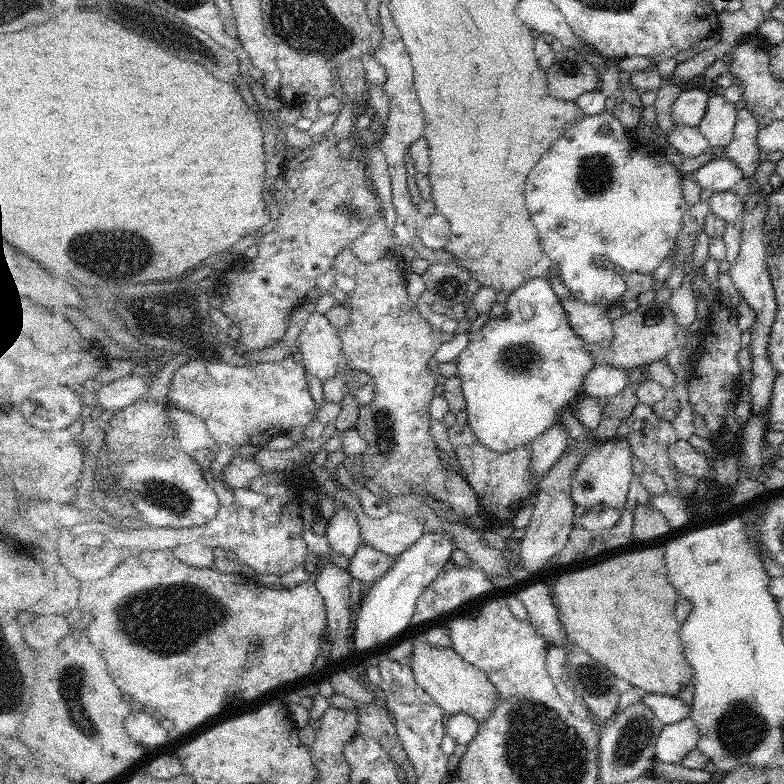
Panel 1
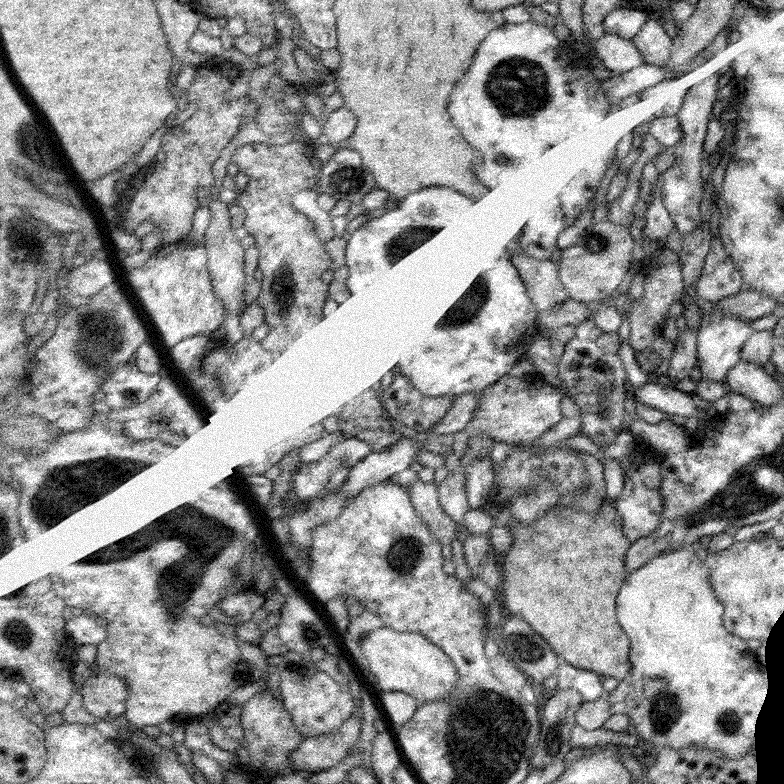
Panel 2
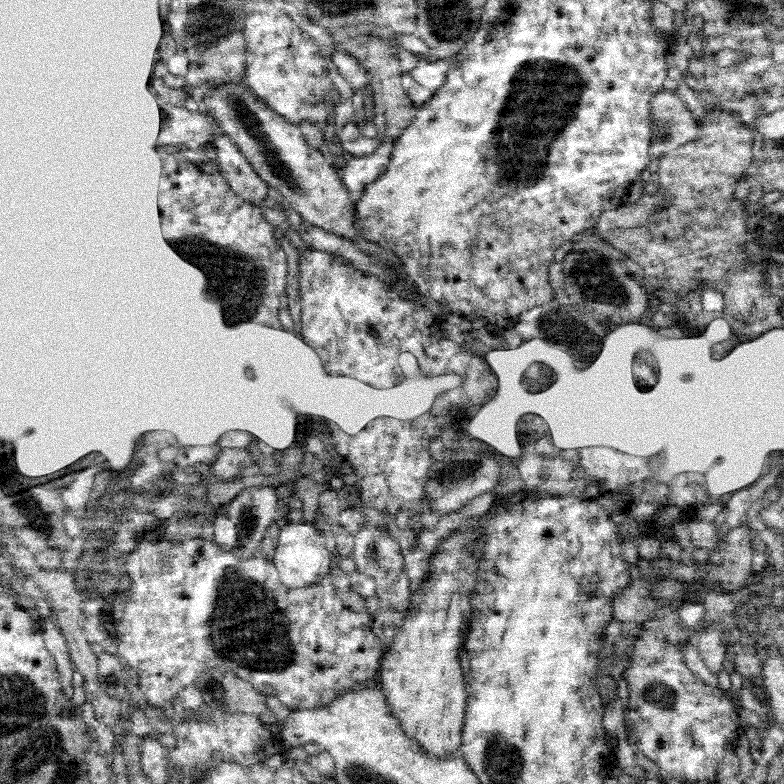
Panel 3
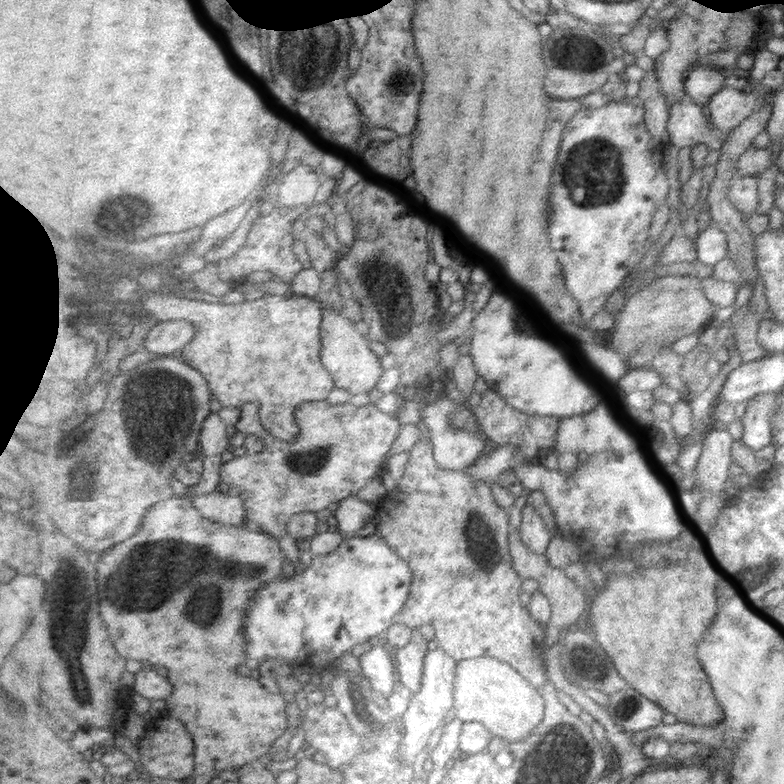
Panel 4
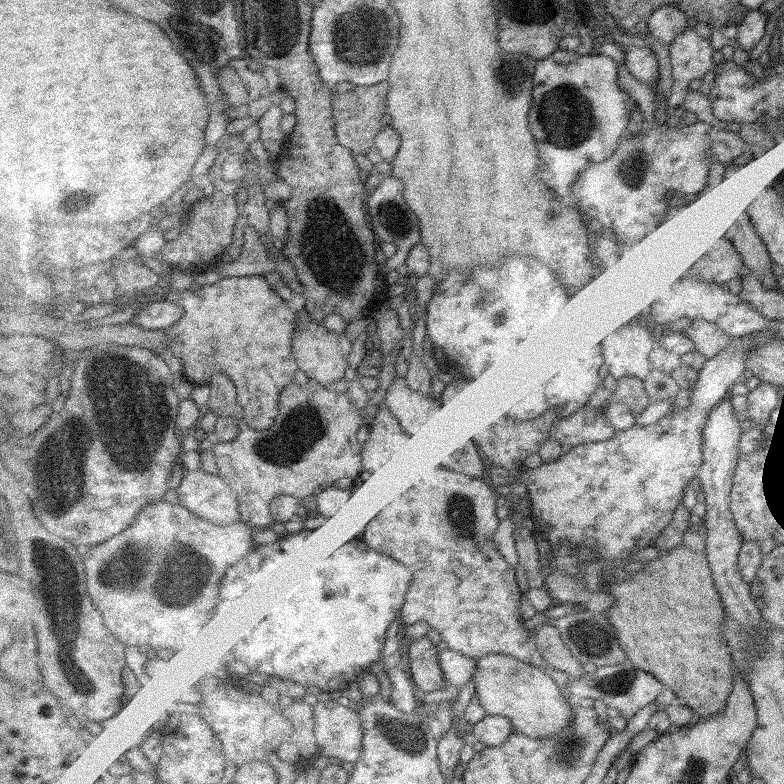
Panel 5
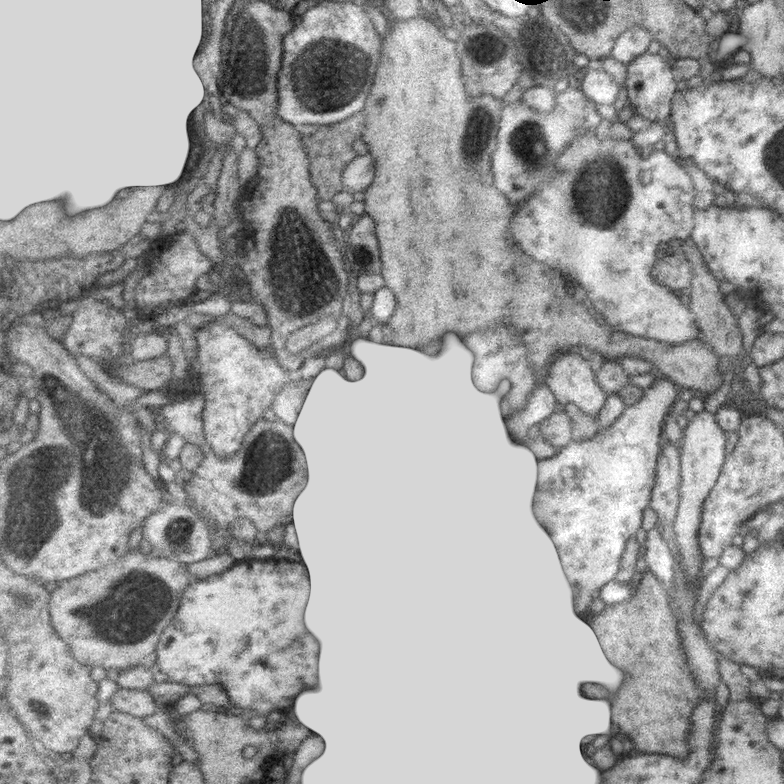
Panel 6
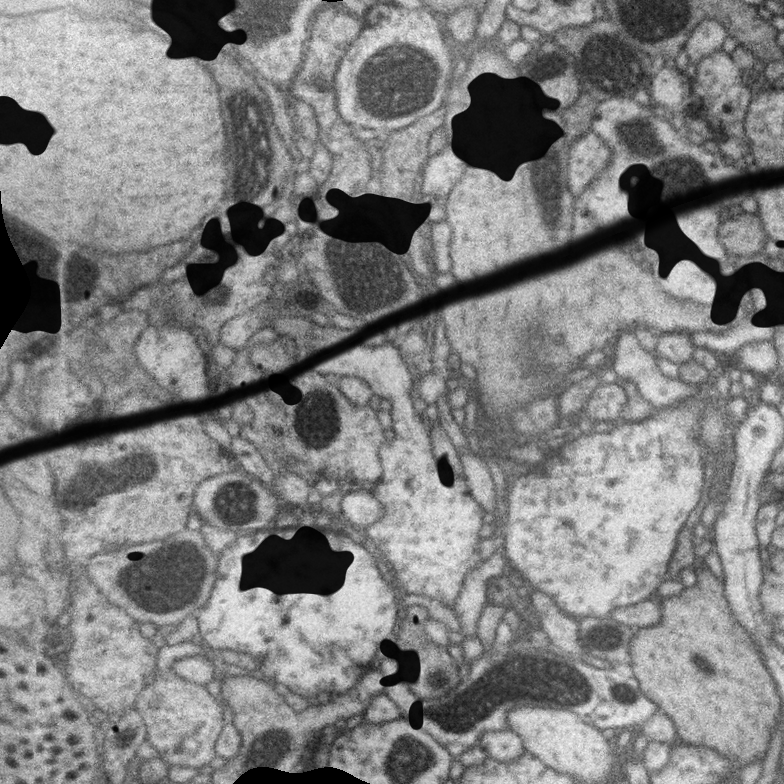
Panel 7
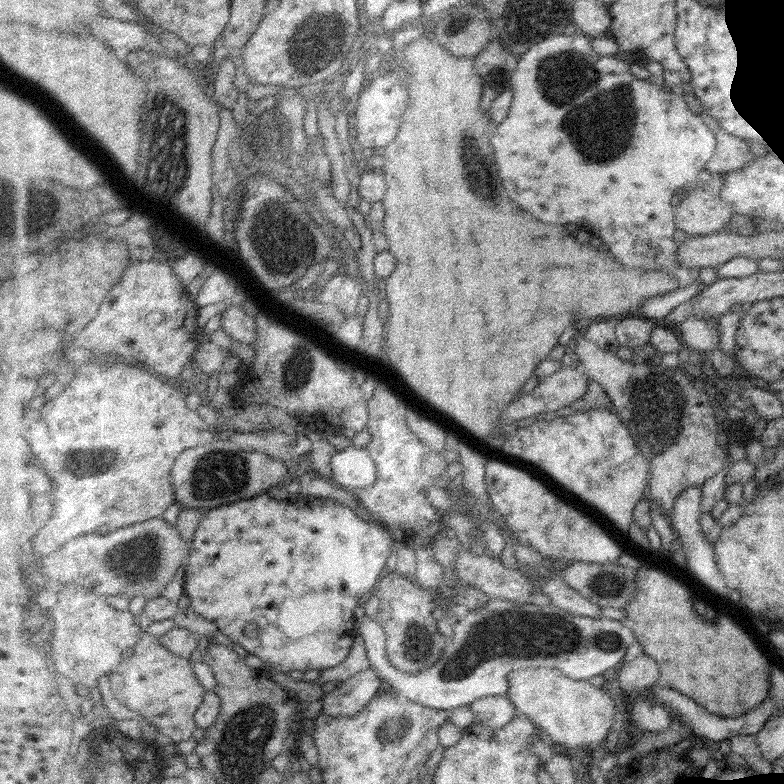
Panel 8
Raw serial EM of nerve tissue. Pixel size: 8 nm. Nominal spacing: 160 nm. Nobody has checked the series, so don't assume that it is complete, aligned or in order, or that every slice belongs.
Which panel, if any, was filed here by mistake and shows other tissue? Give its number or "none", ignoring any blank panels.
3

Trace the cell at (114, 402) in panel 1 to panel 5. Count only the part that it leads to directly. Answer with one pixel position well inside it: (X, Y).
(156, 316)

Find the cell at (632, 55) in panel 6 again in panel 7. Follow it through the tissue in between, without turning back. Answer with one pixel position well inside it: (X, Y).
(710, 36)

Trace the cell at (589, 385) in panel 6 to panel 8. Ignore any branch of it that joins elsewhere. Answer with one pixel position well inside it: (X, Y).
(676, 427)

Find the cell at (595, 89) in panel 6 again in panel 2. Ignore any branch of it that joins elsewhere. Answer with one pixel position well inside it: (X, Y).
(619, 54)

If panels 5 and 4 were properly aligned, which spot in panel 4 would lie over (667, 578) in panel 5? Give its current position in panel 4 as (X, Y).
(674, 607)

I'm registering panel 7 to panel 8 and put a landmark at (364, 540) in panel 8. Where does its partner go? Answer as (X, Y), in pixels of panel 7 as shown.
(383, 581)

